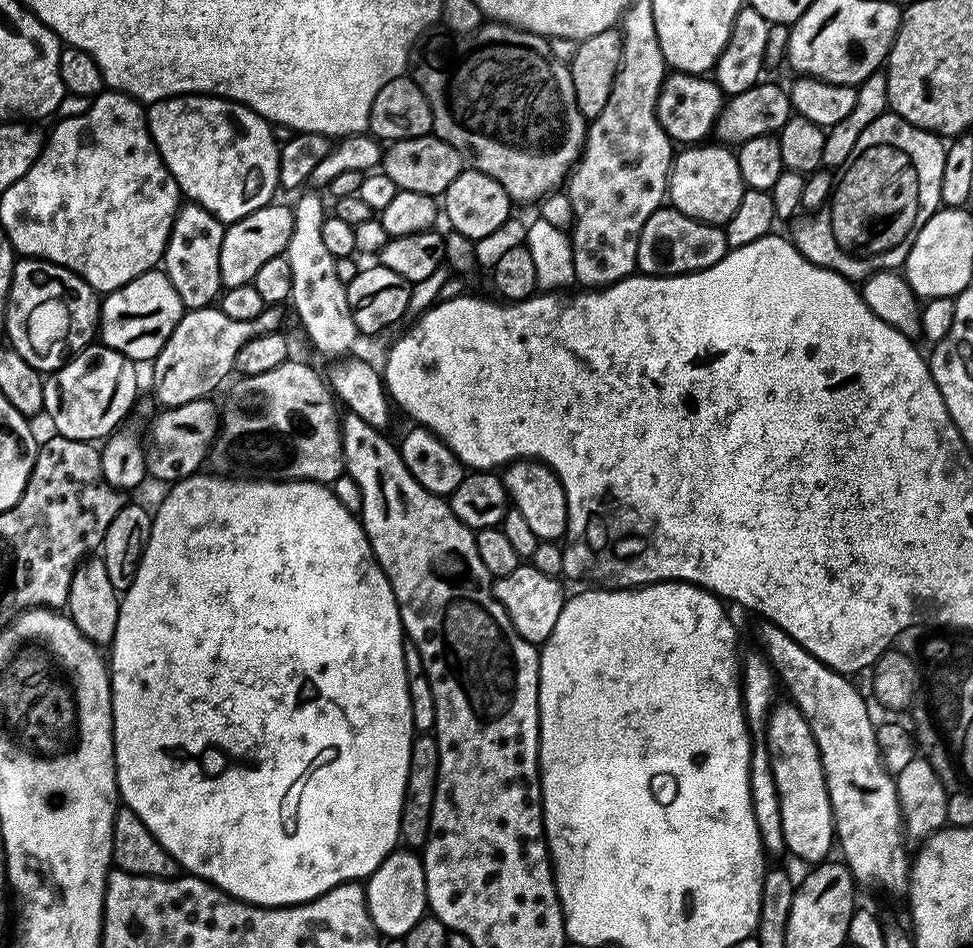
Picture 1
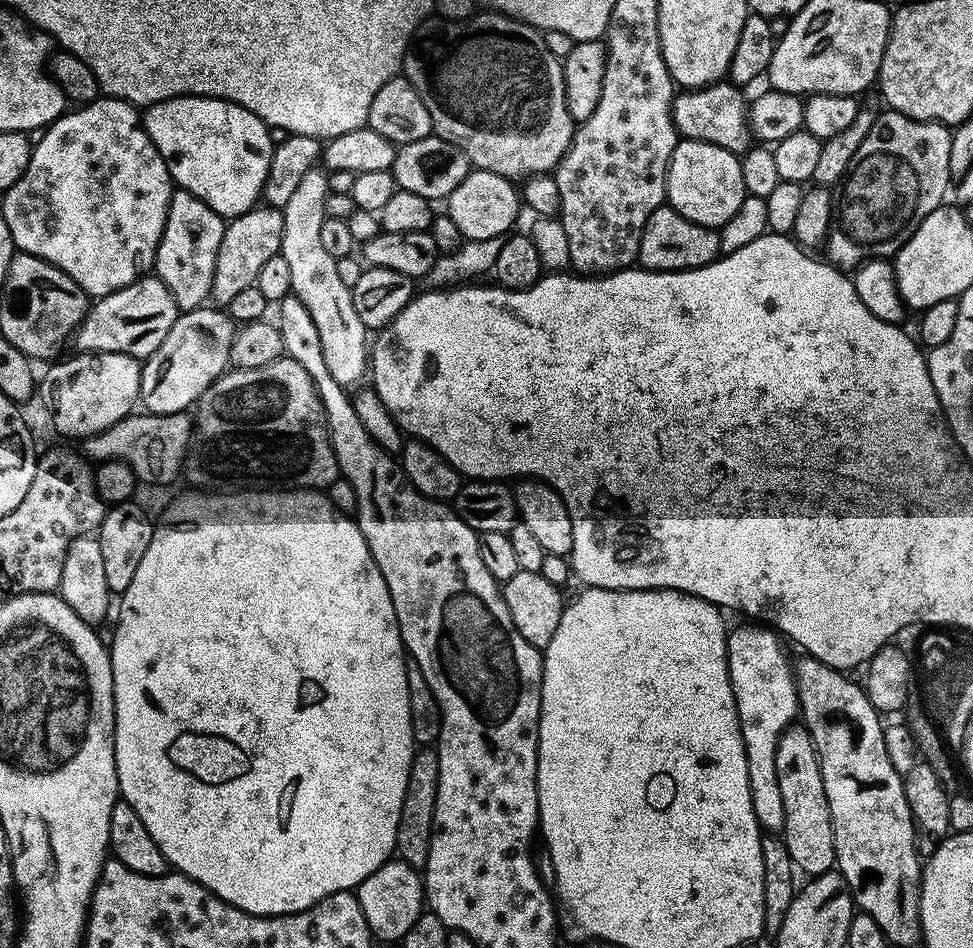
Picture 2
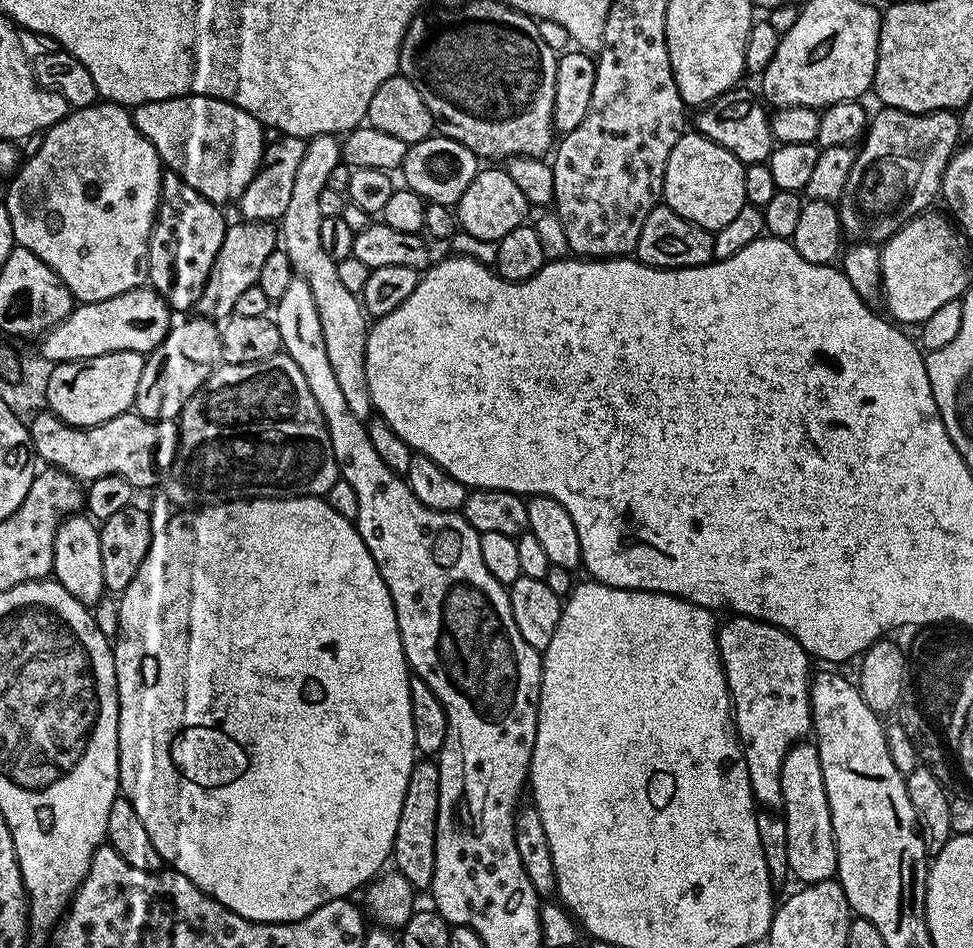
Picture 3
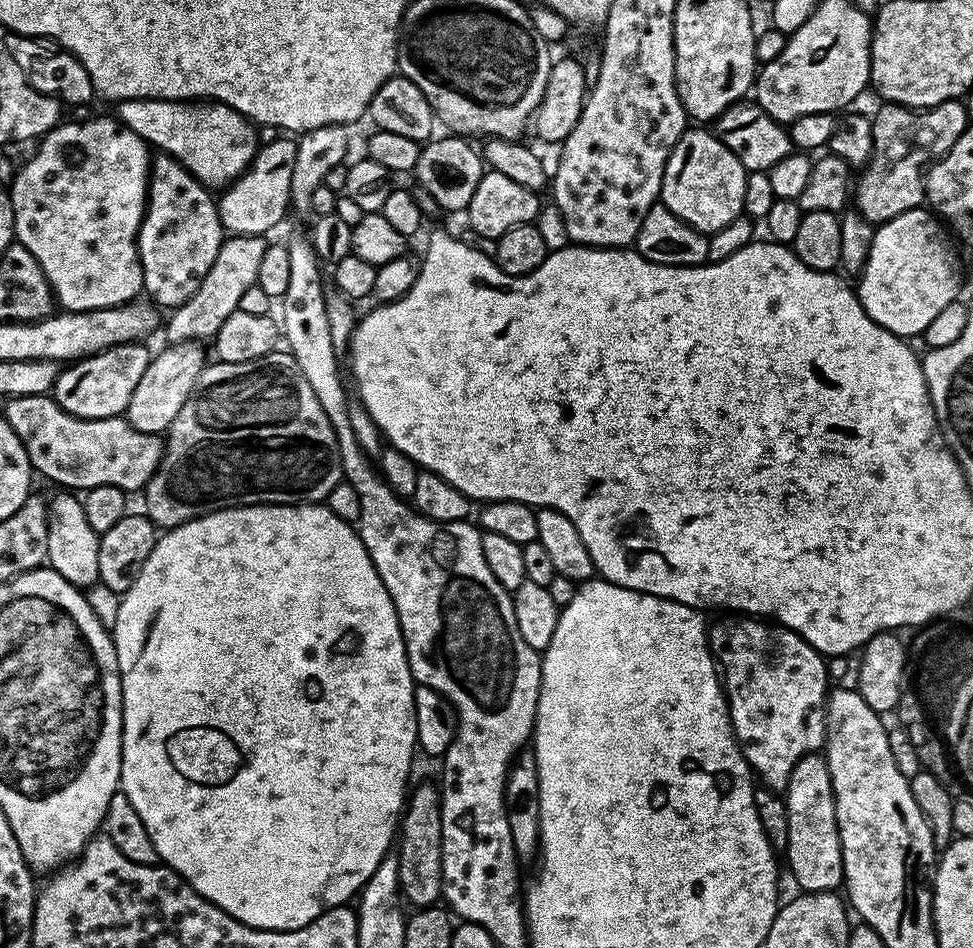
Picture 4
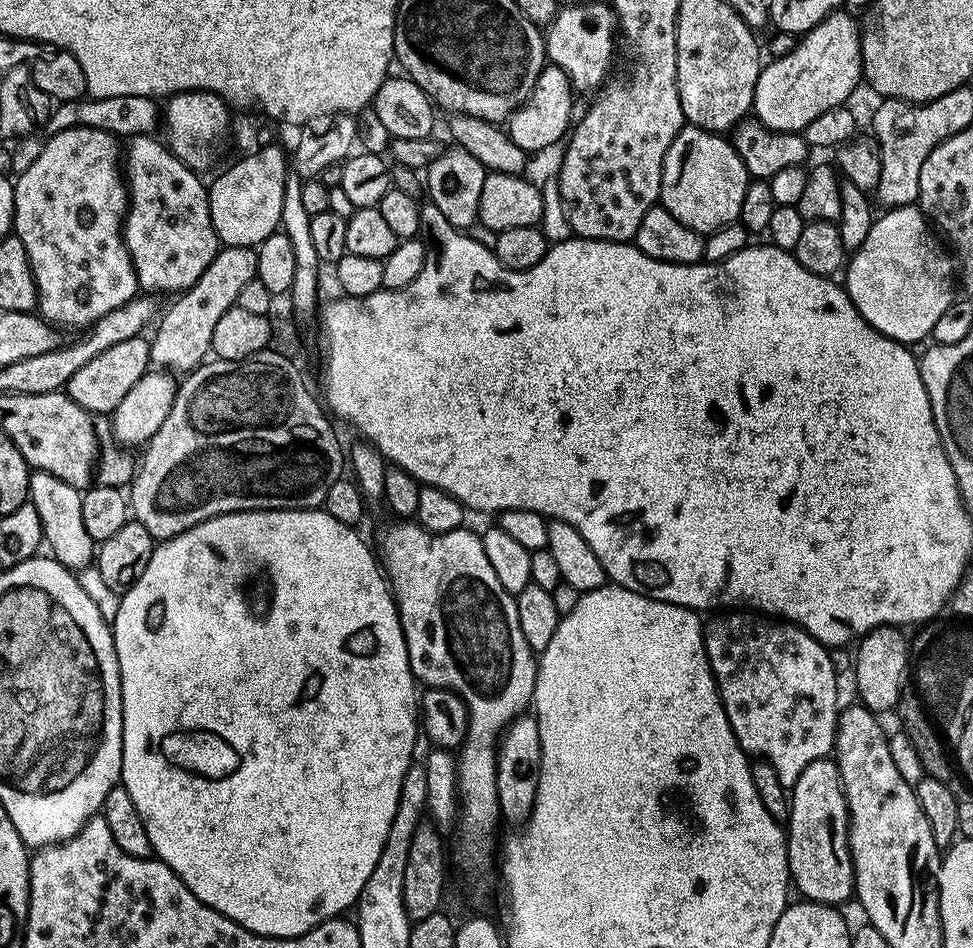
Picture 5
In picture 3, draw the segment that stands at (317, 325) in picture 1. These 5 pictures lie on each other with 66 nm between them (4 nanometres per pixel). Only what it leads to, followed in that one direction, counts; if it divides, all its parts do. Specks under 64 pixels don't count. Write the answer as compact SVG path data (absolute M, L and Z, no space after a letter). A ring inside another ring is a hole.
M313 136L306 143L306 154L298 166L294 186L290 190L290 203L282 221L282 251L290 258L295 275L303 276L314 294L319 321L322 322L326 353L331 369L338 378L346 403L355 418L363 422L373 419L374 409L370 390L366 382L366 342L368 341L369 317L366 315L361 297L346 290L338 274L336 260L326 254L322 247L322 205L318 198L328 188L330 173L334 166L342 163L342 144L336 136Z

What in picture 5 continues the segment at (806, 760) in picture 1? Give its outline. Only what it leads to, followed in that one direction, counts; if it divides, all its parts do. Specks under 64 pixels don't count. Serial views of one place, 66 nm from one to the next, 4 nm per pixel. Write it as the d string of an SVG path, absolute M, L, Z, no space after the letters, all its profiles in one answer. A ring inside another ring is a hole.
M825 758L810 762L810 766L806 766L806 770L802 770L798 782L794 782L794 786L790 789L790 807L788 809L788 819L786 821L786 835L788 837L788 875L791 883L801 893L799 894L805 900L812 900L815 904L830 904L833 906L843 905L843 900L852 900L856 879L854 878L854 866L852 865L852 848L848 844L848 803L844 797L844 783L840 777L840 768L837 766L835 759Z

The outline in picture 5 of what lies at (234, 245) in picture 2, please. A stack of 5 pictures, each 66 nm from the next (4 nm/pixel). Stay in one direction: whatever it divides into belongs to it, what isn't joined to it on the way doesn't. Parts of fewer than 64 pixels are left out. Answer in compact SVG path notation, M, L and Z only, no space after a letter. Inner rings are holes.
M221 247L214 262L206 266L202 278L198 278L198 282L194 282L194 286L187 292L179 293L173 299L176 301L165 312L163 309L155 325L156 333L150 336L151 363L157 369L173 374L187 374L205 363L206 357L212 351L214 325L217 324L218 318L222 318L226 310L236 307L236 299L242 286L254 279L256 253L253 249Z

